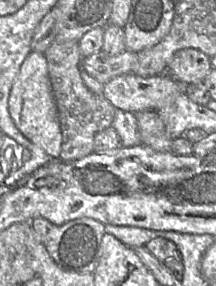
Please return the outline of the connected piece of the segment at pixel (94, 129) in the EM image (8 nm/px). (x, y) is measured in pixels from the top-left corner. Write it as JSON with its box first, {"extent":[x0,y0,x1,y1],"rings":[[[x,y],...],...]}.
{"extent":[44,40,116,160],"rings":[[[53,40],[44,55],[62,133],[59,159],[77,160],[94,152],[94,137],[98,132],[112,126],[116,108],[104,96],[94,94],[84,84],[79,71],[79,63],[83,57],[78,42]]]}

